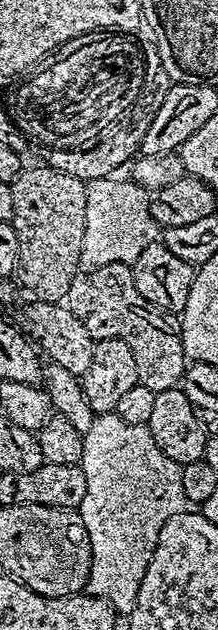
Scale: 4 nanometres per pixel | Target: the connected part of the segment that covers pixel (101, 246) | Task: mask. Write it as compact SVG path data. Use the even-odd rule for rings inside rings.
M106 178L91 180L85 185L89 199L89 240L91 248L97 251L98 265L136 265L149 244L154 243L157 224L149 209L146 189L140 183L129 180Z

